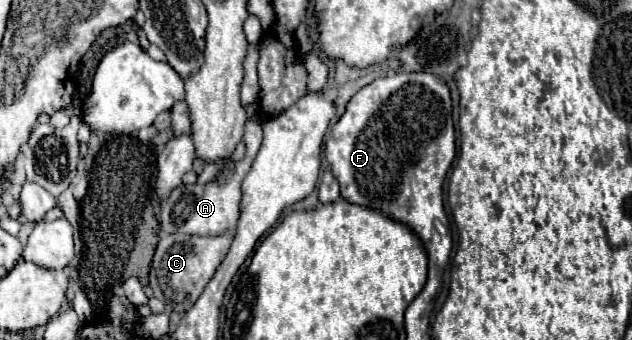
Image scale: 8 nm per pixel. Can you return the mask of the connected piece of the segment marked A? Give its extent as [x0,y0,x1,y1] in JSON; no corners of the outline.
[159,121,263,237]

